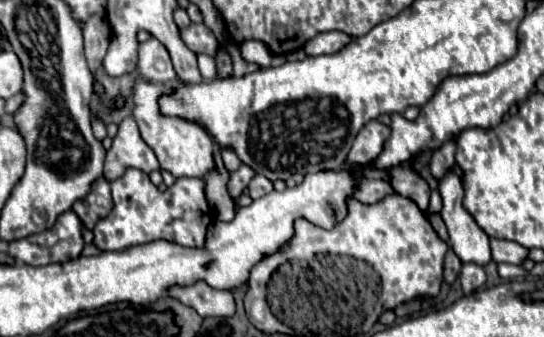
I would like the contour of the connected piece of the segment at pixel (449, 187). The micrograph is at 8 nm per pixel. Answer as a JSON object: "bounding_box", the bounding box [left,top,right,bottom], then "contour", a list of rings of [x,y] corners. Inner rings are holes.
{"bounding_box":[439,172,491,266],"contour":[[[449,172],[449,176],[439,184],[439,192],[443,198],[441,218],[447,226],[451,248],[463,262],[487,266],[491,262],[489,236],[485,236],[473,216],[469,216],[469,212],[461,208],[463,188],[459,176],[455,172]]]}

